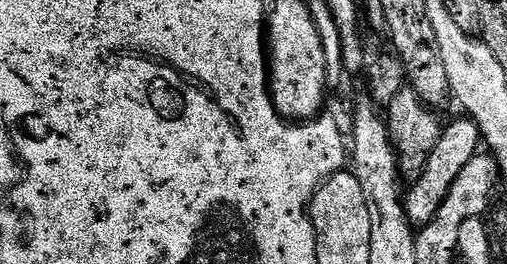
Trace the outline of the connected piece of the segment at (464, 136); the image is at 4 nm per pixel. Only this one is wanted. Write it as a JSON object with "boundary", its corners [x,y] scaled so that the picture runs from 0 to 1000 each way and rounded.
{"boundary":[[[905,447],[870,492],[864,549],[856,549],[856,580],[848,580],[840,640],[832,640],[832,670],[824,670],[824,686],[811,697],[797,739],[797,788],[815,864],[838,860],[868,803],[868,780],[880,761],[903,655],[911,655],[911,640],[919,640],[919,625],[927,625],[927,610],[949,568],[951,530],[943,473],[927,447]]]}

